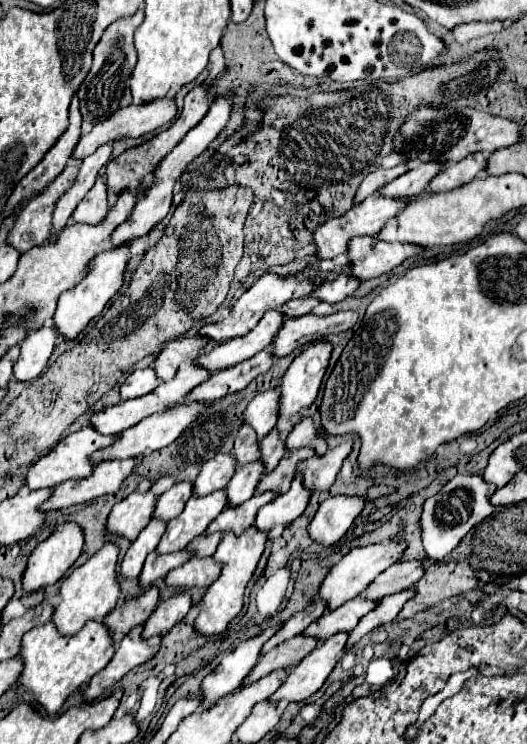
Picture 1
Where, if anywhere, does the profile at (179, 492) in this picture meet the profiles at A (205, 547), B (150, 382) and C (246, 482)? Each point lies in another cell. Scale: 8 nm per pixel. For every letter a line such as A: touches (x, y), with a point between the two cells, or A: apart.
A: apart
B: apart
C: apart

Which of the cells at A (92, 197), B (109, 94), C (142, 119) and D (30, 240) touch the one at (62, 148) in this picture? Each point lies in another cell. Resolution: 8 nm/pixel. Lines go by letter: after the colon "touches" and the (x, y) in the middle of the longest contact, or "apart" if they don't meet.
A: apart
B: touches (78, 107)
C: touches (75, 146)
D: touches (42, 191)

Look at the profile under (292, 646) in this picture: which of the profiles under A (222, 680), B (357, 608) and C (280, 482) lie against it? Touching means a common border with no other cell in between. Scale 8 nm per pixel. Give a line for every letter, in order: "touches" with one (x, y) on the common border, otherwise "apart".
A: touches (252, 669)
B: touches (311, 636)
C: apart

